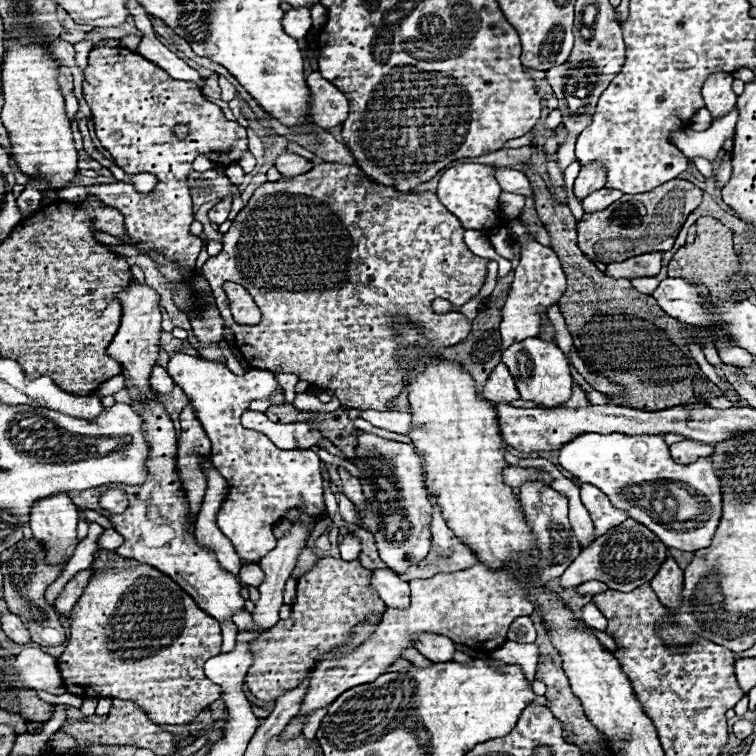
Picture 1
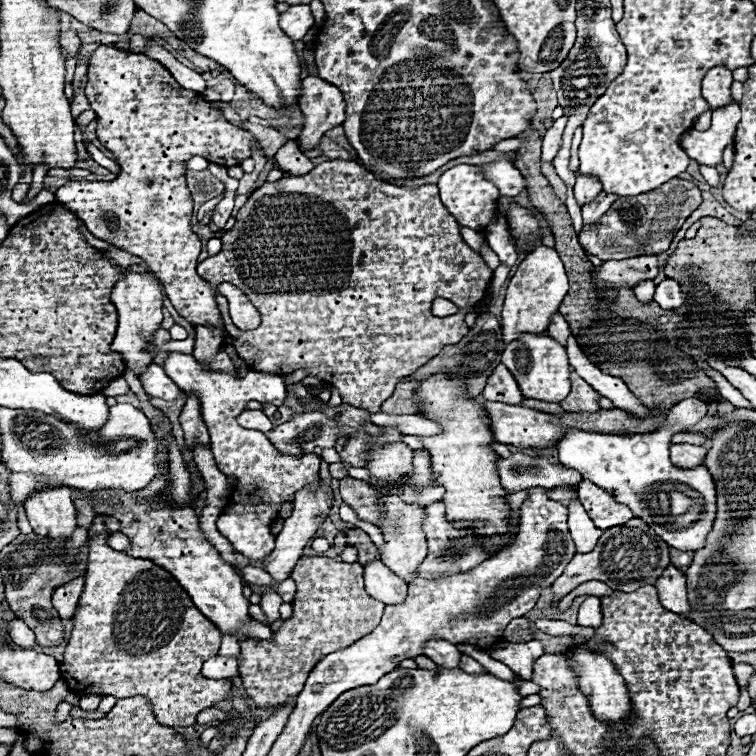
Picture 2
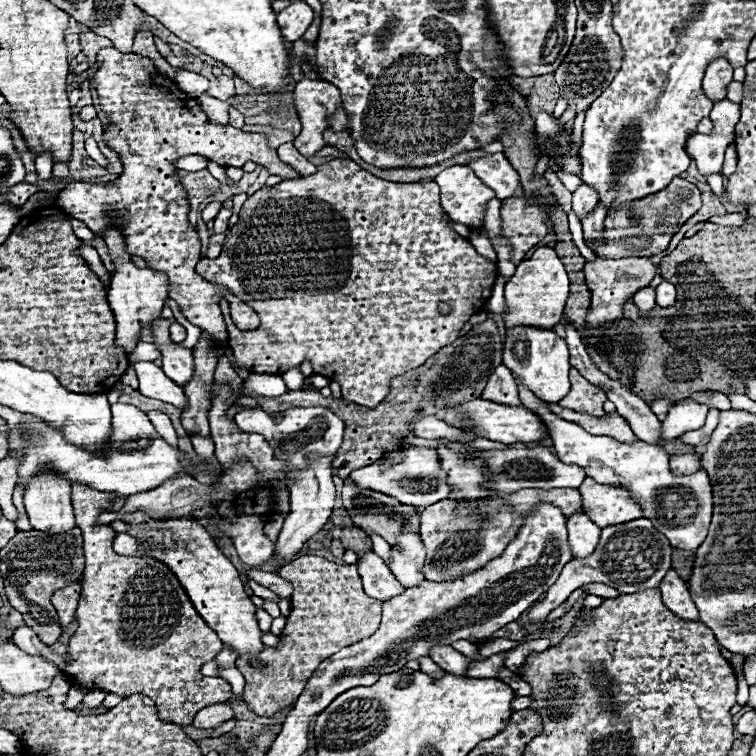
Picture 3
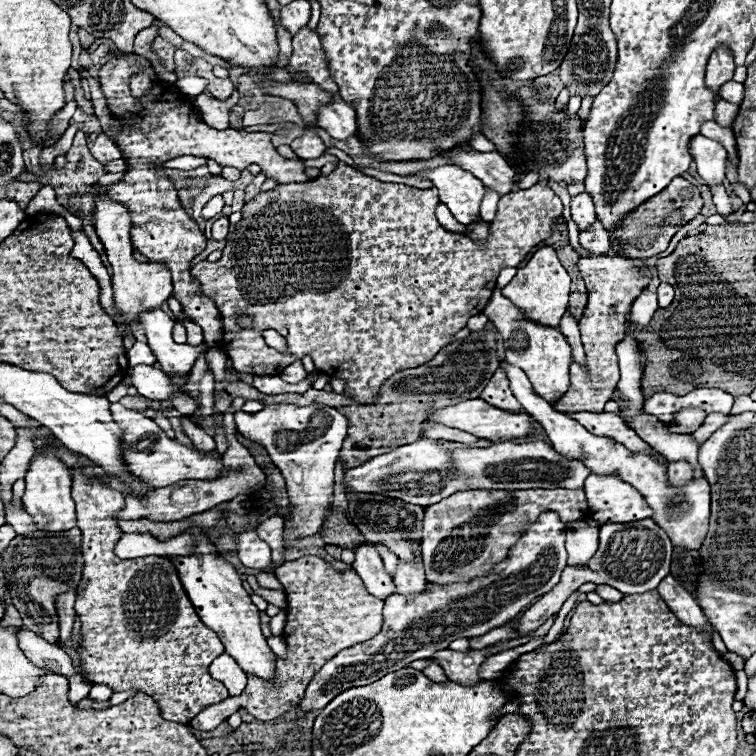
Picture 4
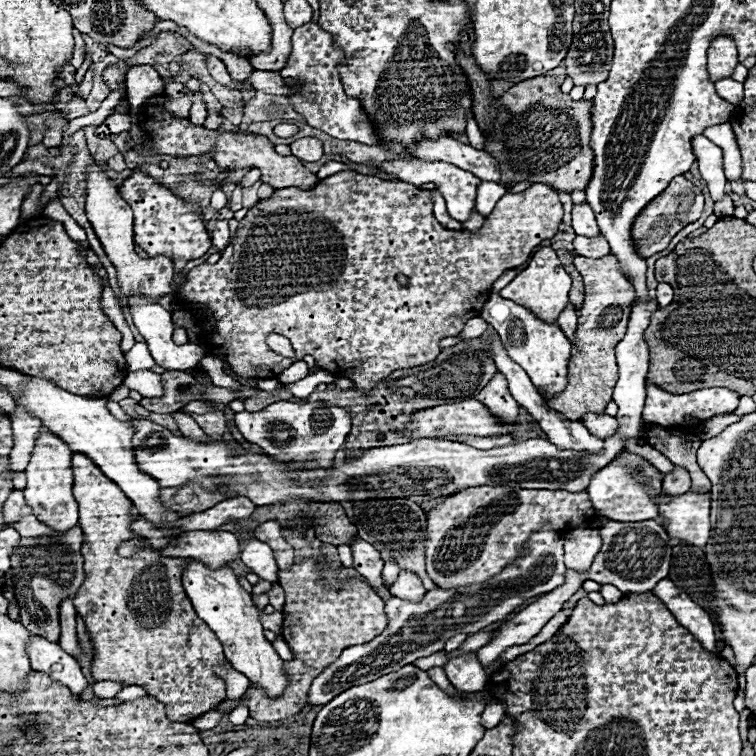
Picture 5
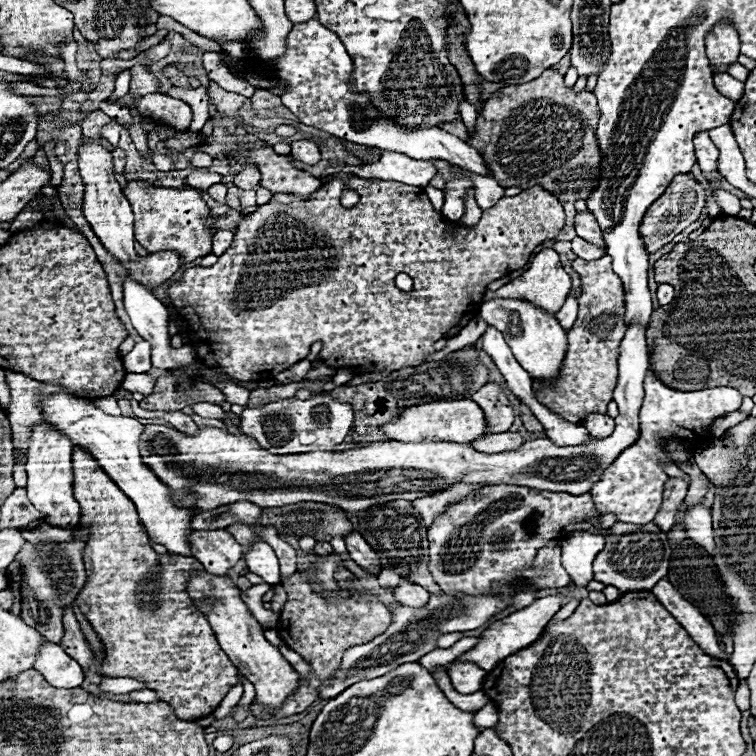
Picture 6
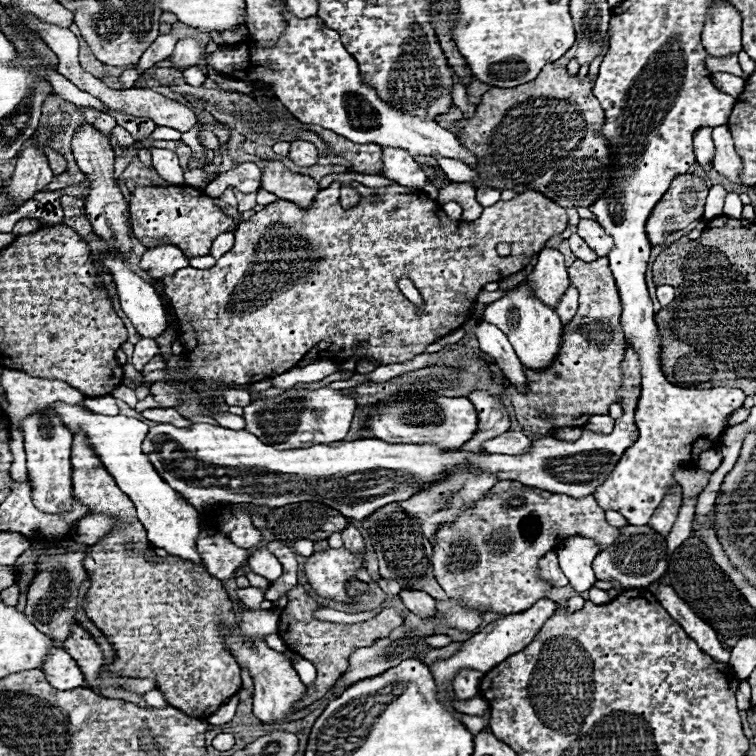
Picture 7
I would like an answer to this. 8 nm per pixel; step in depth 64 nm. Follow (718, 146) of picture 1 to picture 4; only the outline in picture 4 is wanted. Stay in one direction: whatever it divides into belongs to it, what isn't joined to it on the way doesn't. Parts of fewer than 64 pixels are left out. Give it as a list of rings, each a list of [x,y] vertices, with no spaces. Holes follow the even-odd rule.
[[[718,100],[718,104],[726,104],[726,108],[722,108],[722,106],[716,108],[716,122],[722,124],[722,128],[730,128],[730,126],[734,124],[738,106],[736,106],[736,104],[730,104],[730,102],[726,102],[726,100]],[[692,136],[690,154],[698,164],[698,174],[706,180],[708,186],[724,180],[724,164],[726,164],[726,148],[706,136]]]

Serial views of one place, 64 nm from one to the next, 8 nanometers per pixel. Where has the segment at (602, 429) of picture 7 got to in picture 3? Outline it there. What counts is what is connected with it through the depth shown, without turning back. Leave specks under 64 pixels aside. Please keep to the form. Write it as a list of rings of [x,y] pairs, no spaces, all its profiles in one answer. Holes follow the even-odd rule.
[[[557,403],[547,404],[548,408],[565,420],[572,420],[580,426],[584,426],[587,432],[592,432],[592,434],[606,434],[606,436],[612,436],[620,442],[632,442],[636,440],[634,432],[630,430],[630,426],[626,424],[626,420],[618,414],[606,414],[606,416],[590,416],[590,414],[580,414],[580,412],[574,412],[574,410],[569,410],[560,407]]]

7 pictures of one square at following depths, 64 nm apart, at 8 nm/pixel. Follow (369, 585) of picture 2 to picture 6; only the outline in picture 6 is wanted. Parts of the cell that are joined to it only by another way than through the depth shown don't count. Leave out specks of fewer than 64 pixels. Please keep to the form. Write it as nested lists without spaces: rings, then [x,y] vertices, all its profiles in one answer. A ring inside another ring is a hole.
[[[350,532],[344,540],[346,540],[346,546],[348,546],[350,558],[360,568],[364,568],[364,572],[368,576],[378,576],[378,572],[380,572],[380,558],[372,550],[372,546],[358,532]]]

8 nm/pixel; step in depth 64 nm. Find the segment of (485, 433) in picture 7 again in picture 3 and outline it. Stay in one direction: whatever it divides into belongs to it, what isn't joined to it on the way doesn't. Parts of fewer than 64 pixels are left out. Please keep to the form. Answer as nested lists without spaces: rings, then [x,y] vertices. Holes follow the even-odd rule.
[[[498,366],[494,370],[494,374],[488,378],[488,384],[482,392],[484,400],[492,400],[498,404],[512,404],[512,406],[520,406],[520,398],[518,398],[518,386],[514,382],[512,372],[506,366]]]

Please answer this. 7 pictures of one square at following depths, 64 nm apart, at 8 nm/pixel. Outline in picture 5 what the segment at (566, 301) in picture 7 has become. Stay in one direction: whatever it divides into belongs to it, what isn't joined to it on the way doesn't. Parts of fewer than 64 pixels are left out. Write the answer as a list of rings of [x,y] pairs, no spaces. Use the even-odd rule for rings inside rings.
[[[568,304],[566,308],[564,308],[564,312],[558,316],[558,326],[560,326],[560,330],[572,340],[572,336],[576,334],[576,322],[578,322],[578,314],[576,314],[576,310],[572,308],[572,304]]]

